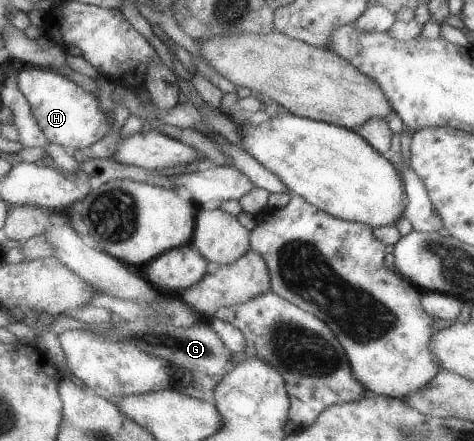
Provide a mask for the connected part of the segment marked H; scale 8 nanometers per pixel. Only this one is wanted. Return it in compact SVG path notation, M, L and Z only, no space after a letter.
M24 67L17 76L17 87L26 100L30 120L48 143L58 144L70 152L74 150L85 152L111 131L112 121L100 108L97 97L83 91L67 76L59 75L51 68Z

